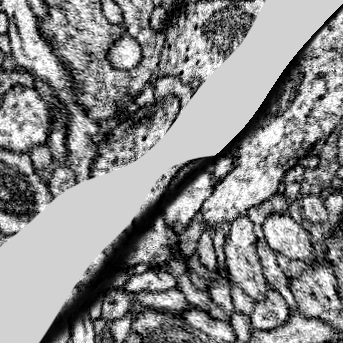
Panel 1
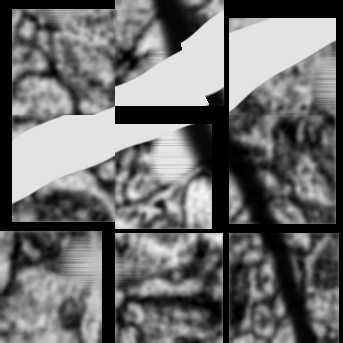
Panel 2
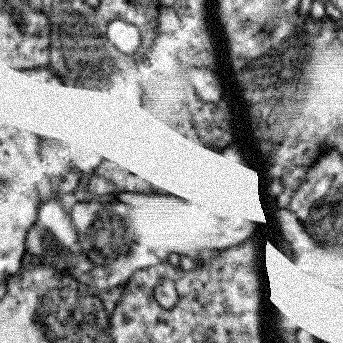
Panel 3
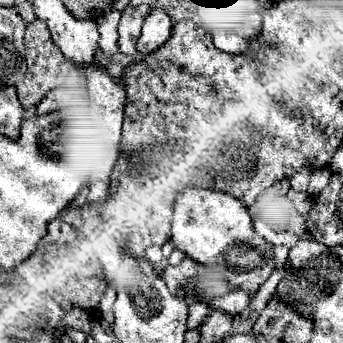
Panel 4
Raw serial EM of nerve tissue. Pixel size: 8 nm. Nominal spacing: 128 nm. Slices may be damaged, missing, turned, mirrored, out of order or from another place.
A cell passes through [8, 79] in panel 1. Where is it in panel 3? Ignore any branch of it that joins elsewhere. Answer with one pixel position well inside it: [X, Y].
[7, 48]

